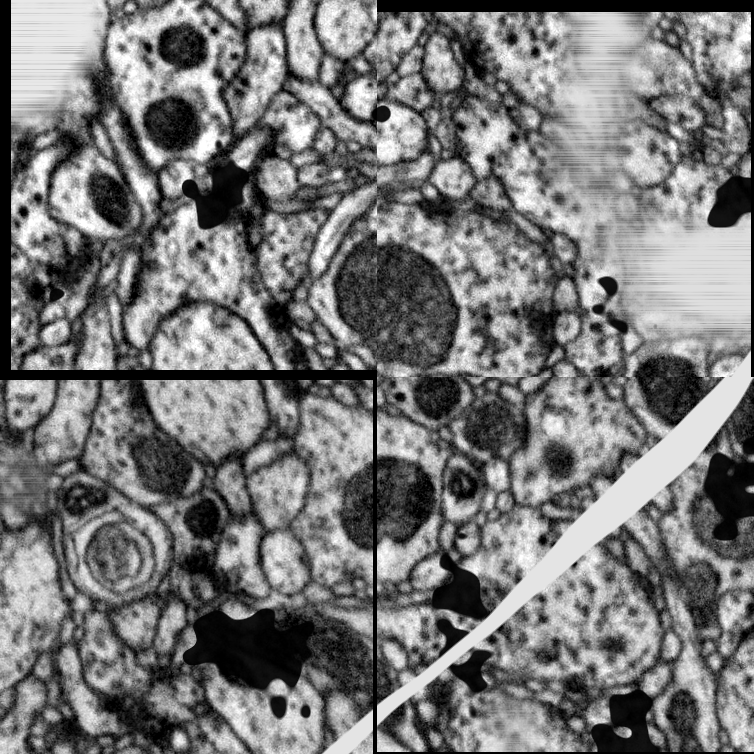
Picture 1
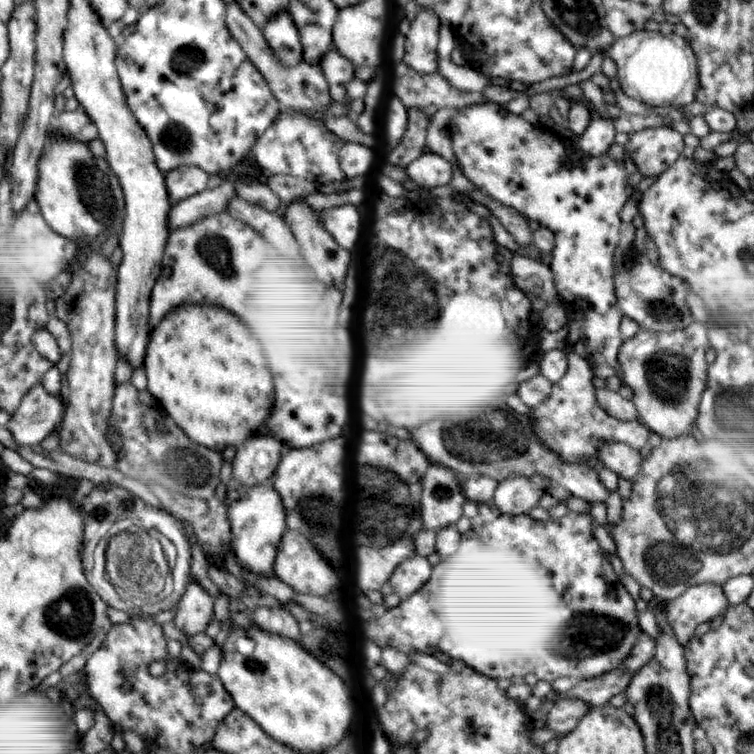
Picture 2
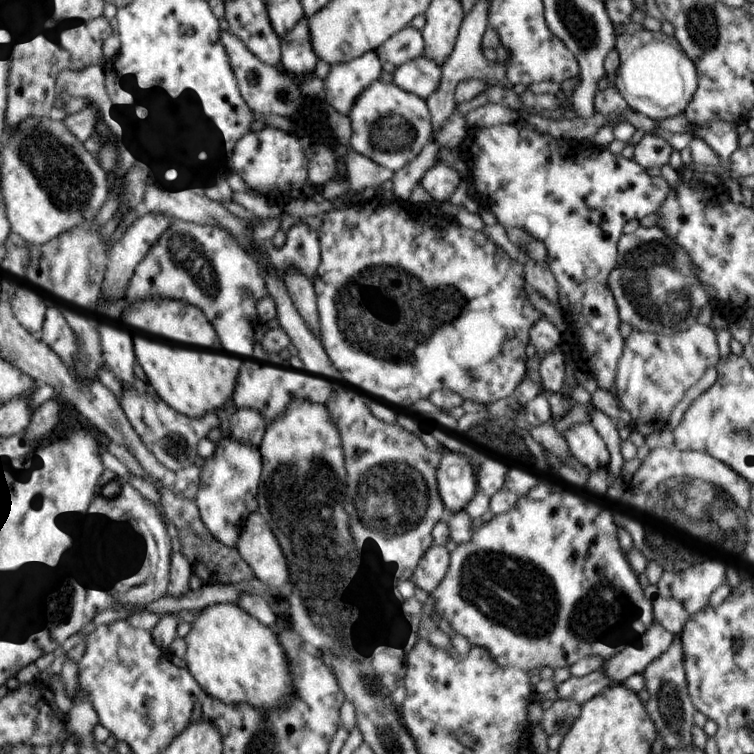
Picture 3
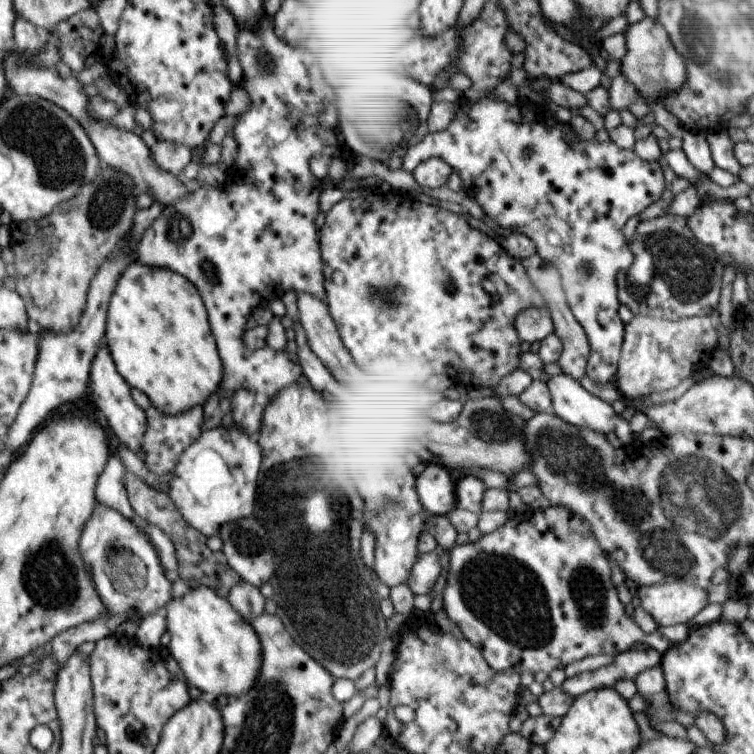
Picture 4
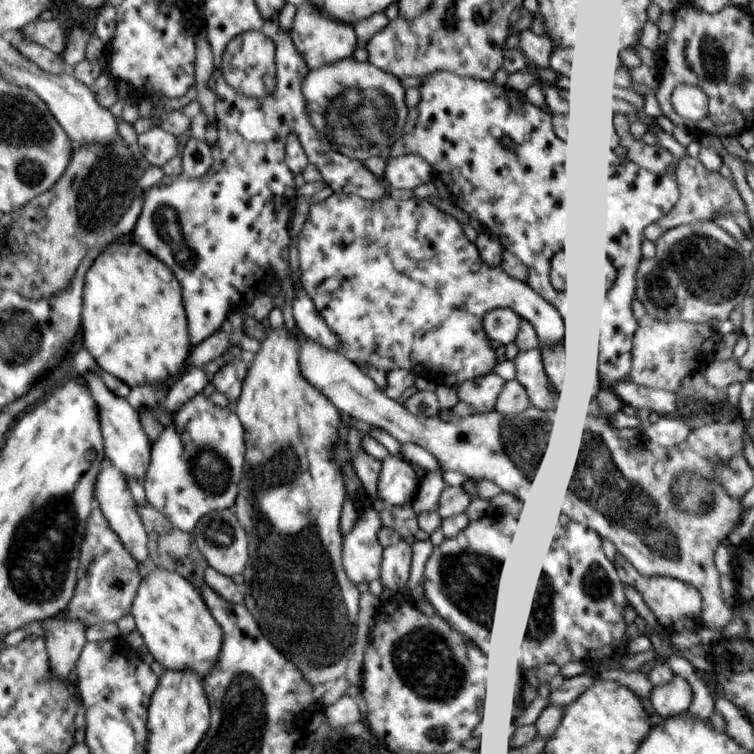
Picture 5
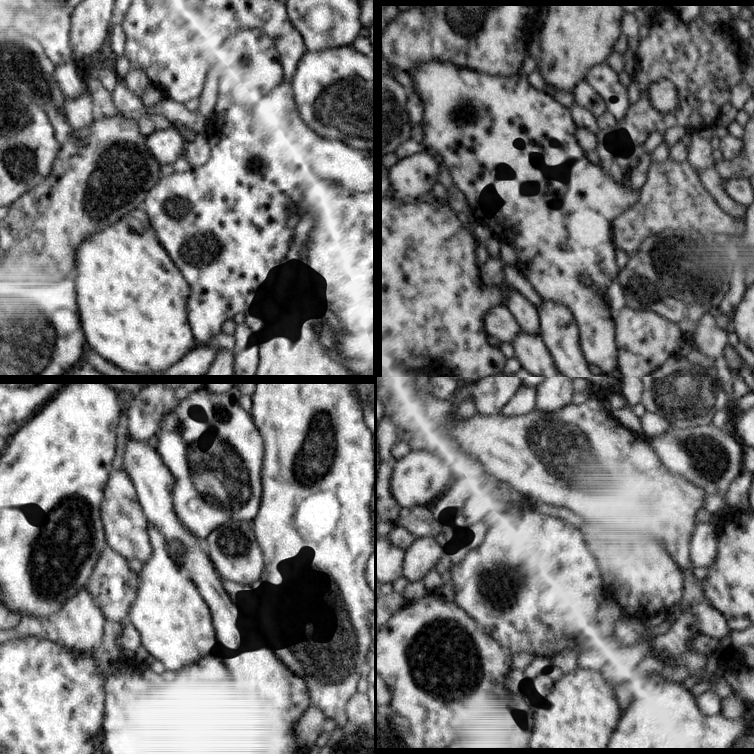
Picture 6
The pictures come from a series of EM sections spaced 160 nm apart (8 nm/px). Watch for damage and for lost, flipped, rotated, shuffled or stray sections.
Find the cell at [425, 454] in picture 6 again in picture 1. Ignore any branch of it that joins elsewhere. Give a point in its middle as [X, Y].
[464, 488]

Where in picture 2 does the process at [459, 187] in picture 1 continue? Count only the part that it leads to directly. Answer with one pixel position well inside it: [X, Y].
[430, 171]

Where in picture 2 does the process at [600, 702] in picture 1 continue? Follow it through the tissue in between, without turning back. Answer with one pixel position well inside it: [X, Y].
[566, 714]

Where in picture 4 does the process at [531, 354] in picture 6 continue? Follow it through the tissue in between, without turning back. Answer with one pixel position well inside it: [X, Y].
[575, 406]

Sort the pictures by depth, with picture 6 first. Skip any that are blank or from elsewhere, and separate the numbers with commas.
6, 5, 4, 3, 2, 1

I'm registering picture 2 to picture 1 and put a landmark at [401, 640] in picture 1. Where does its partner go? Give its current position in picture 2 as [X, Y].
[373, 647]

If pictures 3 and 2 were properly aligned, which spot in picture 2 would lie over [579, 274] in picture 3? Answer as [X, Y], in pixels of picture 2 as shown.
[572, 264]

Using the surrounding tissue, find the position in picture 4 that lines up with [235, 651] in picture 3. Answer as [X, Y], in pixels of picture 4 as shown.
[232, 658]

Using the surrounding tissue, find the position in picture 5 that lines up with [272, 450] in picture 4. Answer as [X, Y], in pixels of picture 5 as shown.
[251, 447]

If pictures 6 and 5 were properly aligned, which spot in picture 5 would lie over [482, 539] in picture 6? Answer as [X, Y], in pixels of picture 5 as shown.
[454, 537]

